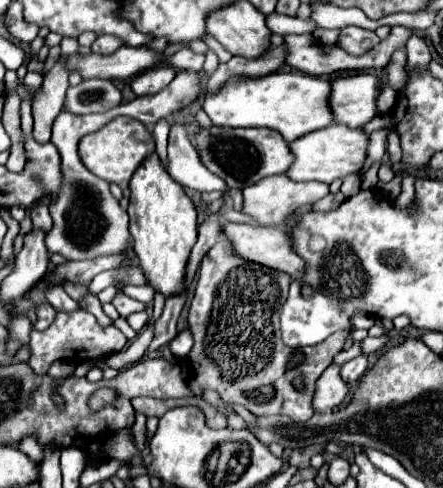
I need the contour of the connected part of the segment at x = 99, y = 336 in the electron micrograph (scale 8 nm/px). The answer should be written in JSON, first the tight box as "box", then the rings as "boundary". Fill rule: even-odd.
{"box":[29,308,127,374],"boundary":[[[81,308],[75,312],[69,312],[69,314],[57,312],[55,322],[47,330],[43,330],[43,332],[39,332],[37,328],[31,330],[29,366],[35,370],[35,374],[45,374],[55,360],[65,360],[65,362],[73,362],[73,364],[79,364],[83,360],[97,360],[97,358],[105,358],[113,352],[123,350],[125,344],[127,344],[127,338],[121,330],[117,330],[115,326],[101,326],[93,314],[89,314]]]}

